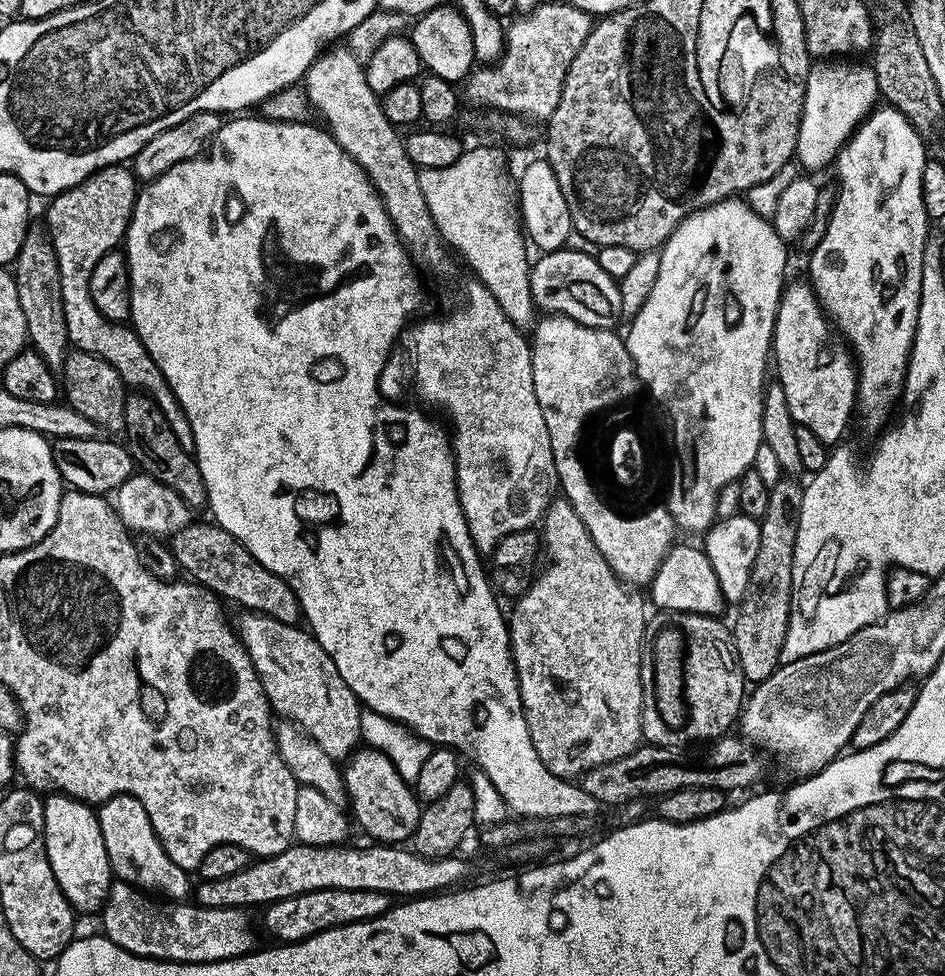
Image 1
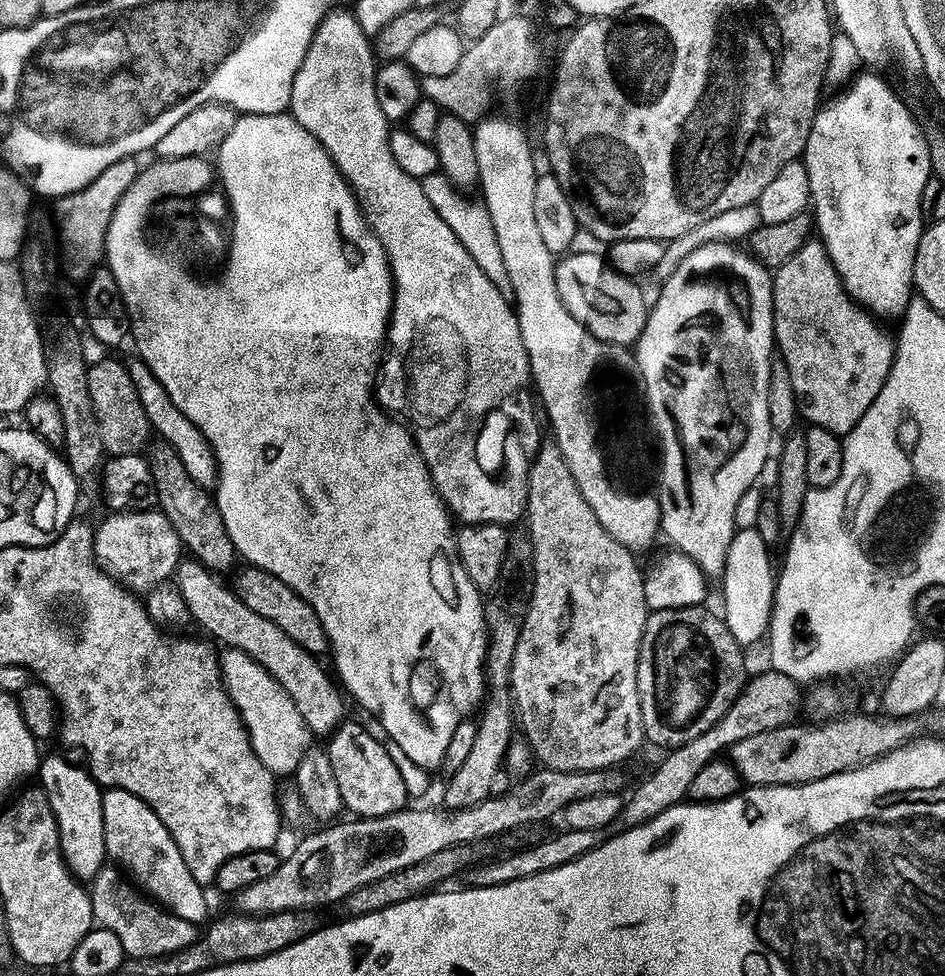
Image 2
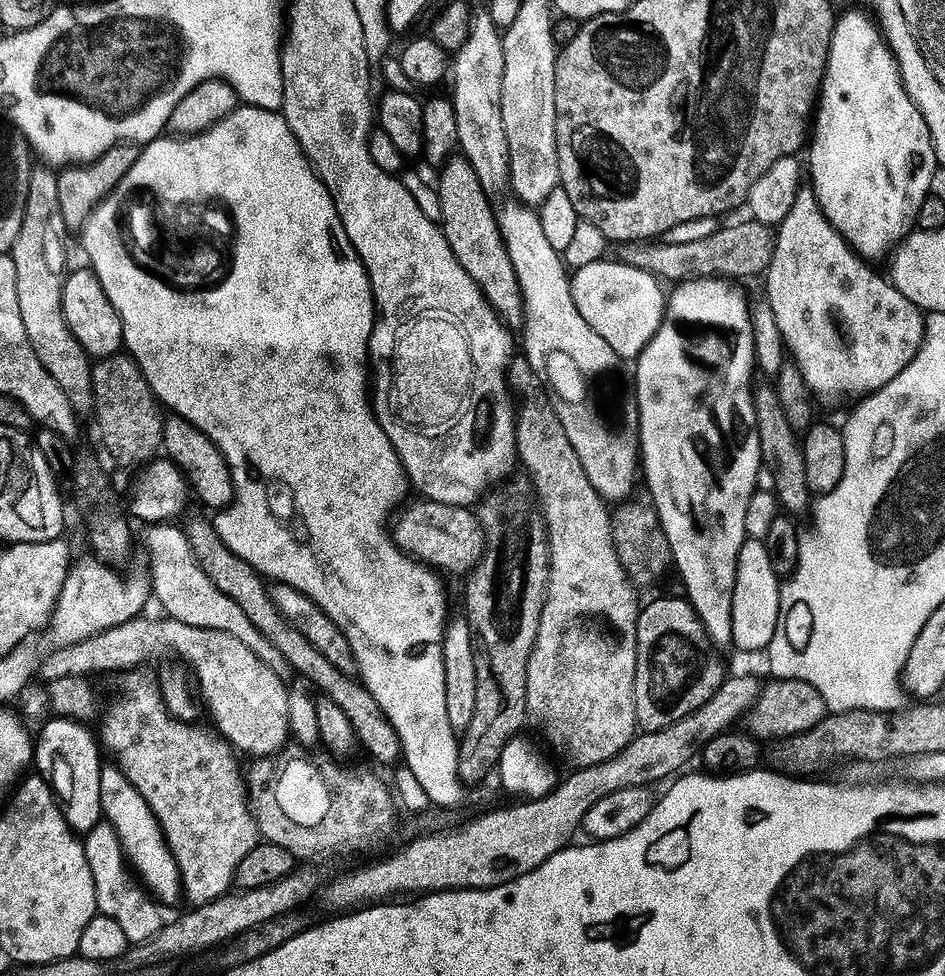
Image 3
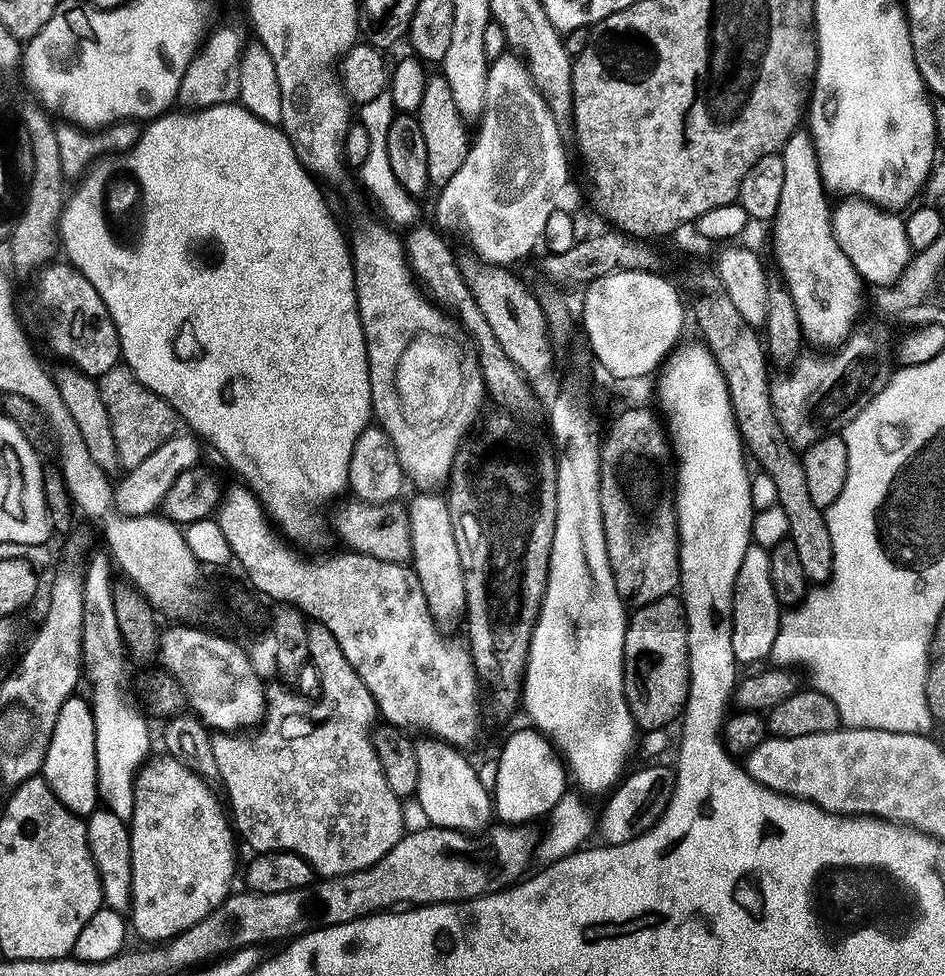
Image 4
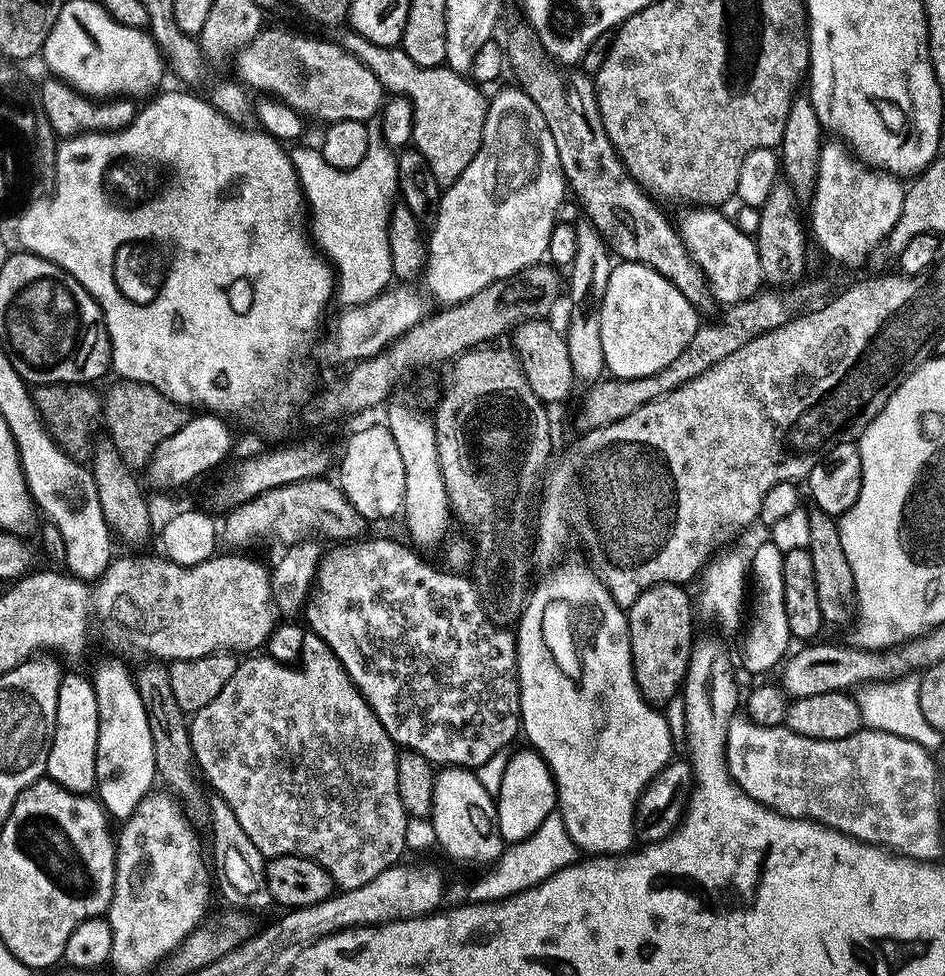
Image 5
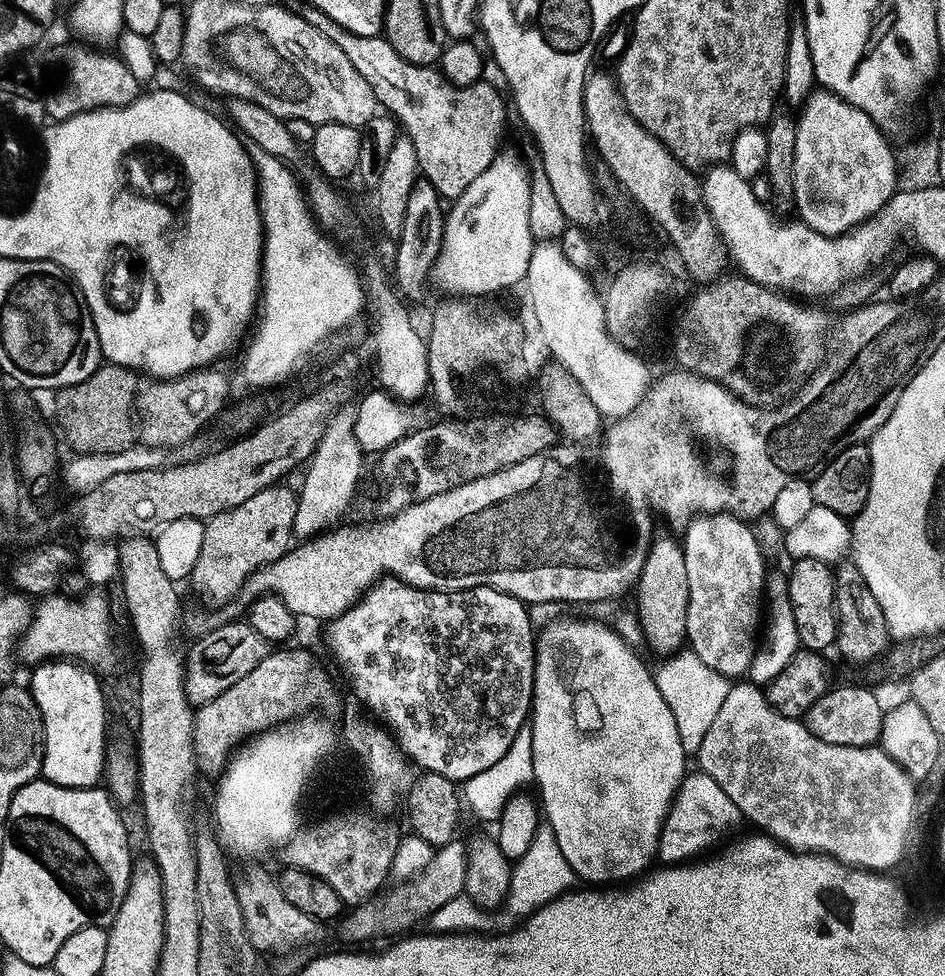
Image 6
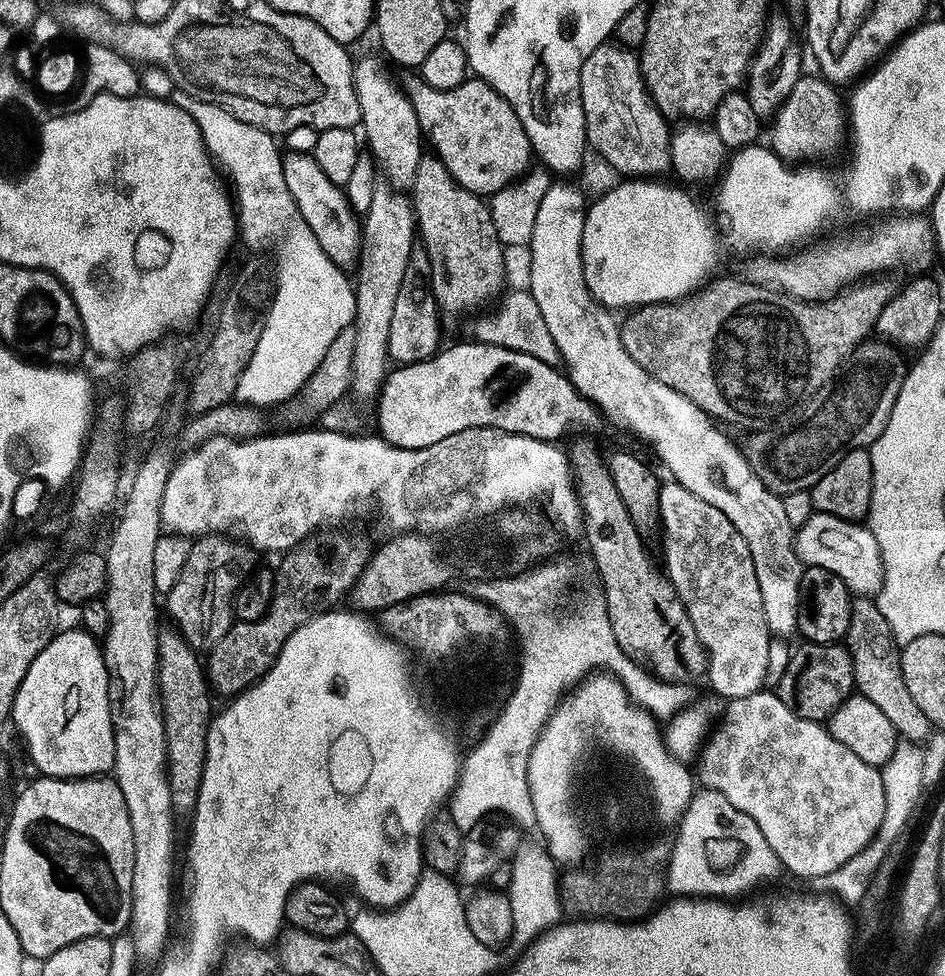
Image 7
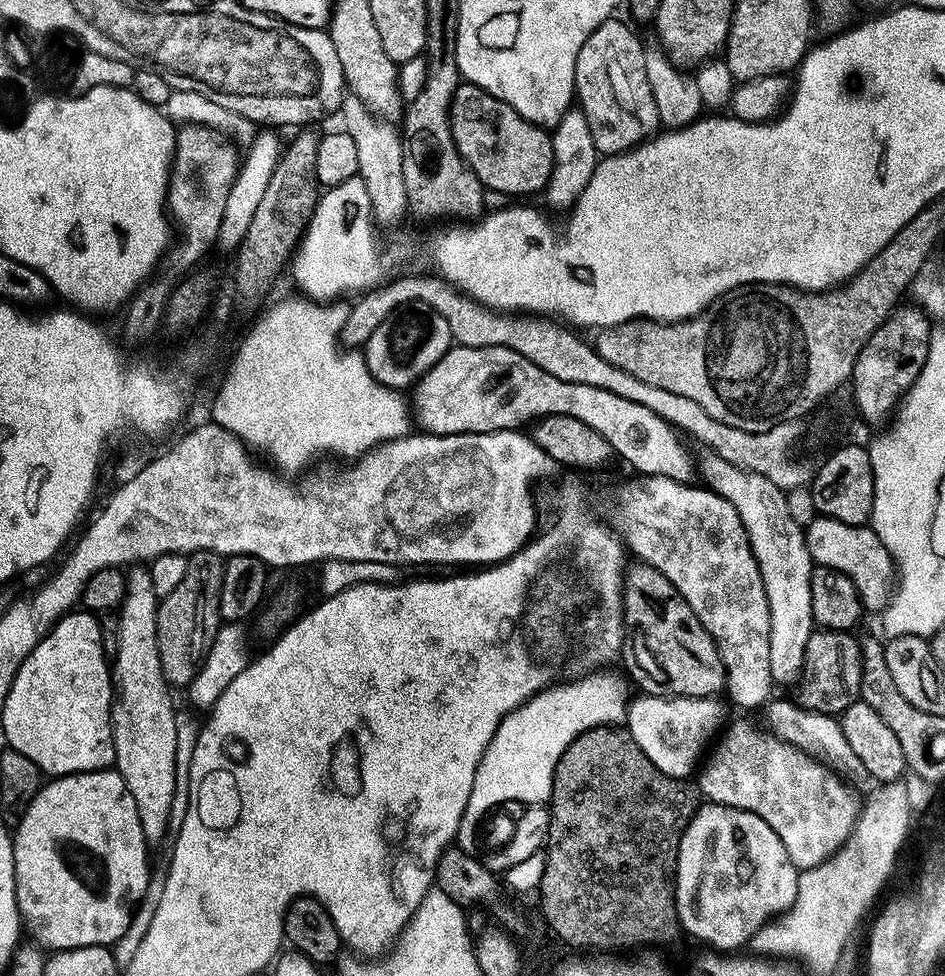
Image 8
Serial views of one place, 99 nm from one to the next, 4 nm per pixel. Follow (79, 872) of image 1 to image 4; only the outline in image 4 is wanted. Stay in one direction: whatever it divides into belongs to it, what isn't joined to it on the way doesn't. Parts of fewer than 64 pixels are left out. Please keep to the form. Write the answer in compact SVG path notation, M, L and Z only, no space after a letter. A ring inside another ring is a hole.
M73 694L66 702L62 702L62 710L58 710L58 722L54 722L54 730L50 738L50 746L46 750L46 758L42 769L44 781L50 790L69 810L81 818L86 818L98 807L96 794L96 735L94 734L94 714L92 705L80 694Z

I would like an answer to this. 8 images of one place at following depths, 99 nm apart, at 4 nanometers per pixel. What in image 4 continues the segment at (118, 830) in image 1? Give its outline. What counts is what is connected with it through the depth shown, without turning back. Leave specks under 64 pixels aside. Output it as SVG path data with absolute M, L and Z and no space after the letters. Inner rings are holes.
M93 555L87 563L87 572L84 580L84 629L82 630L83 663L82 672L92 683L92 696L90 703L94 714L94 734L96 735L96 794L99 803L109 808L118 818L125 822L131 821L134 810L134 786L136 785L136 774L140 771L148 753L148 724L149 721L139 716L134 709L128 705L124 697L124 671L126 664L120 660L120 648L125 645L122 634L118 630L118 618L114 618L114 598L112 597L112 585L114 583L113 567L107 555Z

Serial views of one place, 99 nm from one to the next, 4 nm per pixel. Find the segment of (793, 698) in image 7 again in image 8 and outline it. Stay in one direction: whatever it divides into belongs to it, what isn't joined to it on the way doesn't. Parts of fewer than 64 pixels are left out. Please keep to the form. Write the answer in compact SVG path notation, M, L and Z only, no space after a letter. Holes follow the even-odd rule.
M816 628L809 636L805 648L805 667L812 668L812 689L801 692L799 703L806 709L812 709L816 715L840 715L852 703L859 699L861 686L861 662L860 640L852 632L839 632L829 628Z

